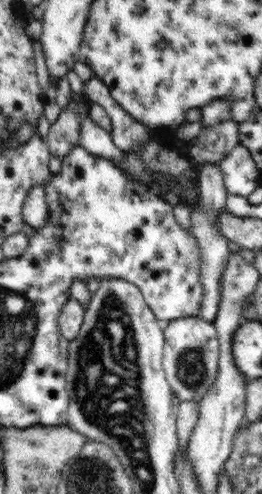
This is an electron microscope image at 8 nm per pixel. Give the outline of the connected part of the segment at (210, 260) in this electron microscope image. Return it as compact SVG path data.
M204 163L199 166L199 204L193 211L191 217L191 232L196 238L199 247L199 268L200 268L200 281L203 291L202 307L200 307L200 317L204 322L214 324L216 317L218 316L218 309L221 303L221 290L222 286L222 273L224 273L224 267L228 263L228 257L230 257L231 250L229 249L230 243L224 234L220 230L216 230L216 219L218 215L225 211L225 205L229 191L226 189L223 173L218 163Z

